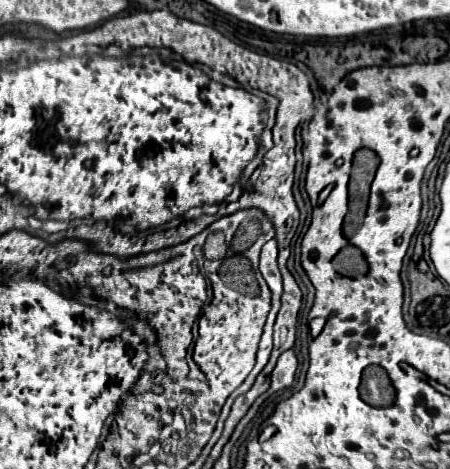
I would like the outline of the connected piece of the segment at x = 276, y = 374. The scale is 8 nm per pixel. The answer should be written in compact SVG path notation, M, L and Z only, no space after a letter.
M294 349L284 351L284 353L278 357L278 363L276 363L274 371L272 371L272 385L270 385L270 391L268 391L268 393L276 393L276 391L288 387L288 385L294 381L296 367L298 367L296 351L294 351Z

